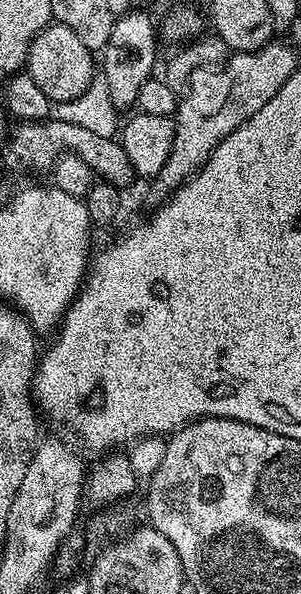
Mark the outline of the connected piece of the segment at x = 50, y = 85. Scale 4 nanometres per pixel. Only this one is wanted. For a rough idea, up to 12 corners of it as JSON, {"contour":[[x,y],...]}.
{"contour":[[51,22],[25,67],[51,103],[74,99],[96,76],[93,51]]}

